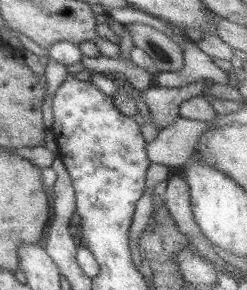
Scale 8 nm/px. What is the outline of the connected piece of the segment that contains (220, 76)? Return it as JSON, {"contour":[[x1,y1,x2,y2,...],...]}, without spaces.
{"contour":[[181,33,178,38,178,46,182,49,182,68,172,74,155,75,154,86,177,88,204,78,224,85,230,83,228,74,214,65,210,56]]}

